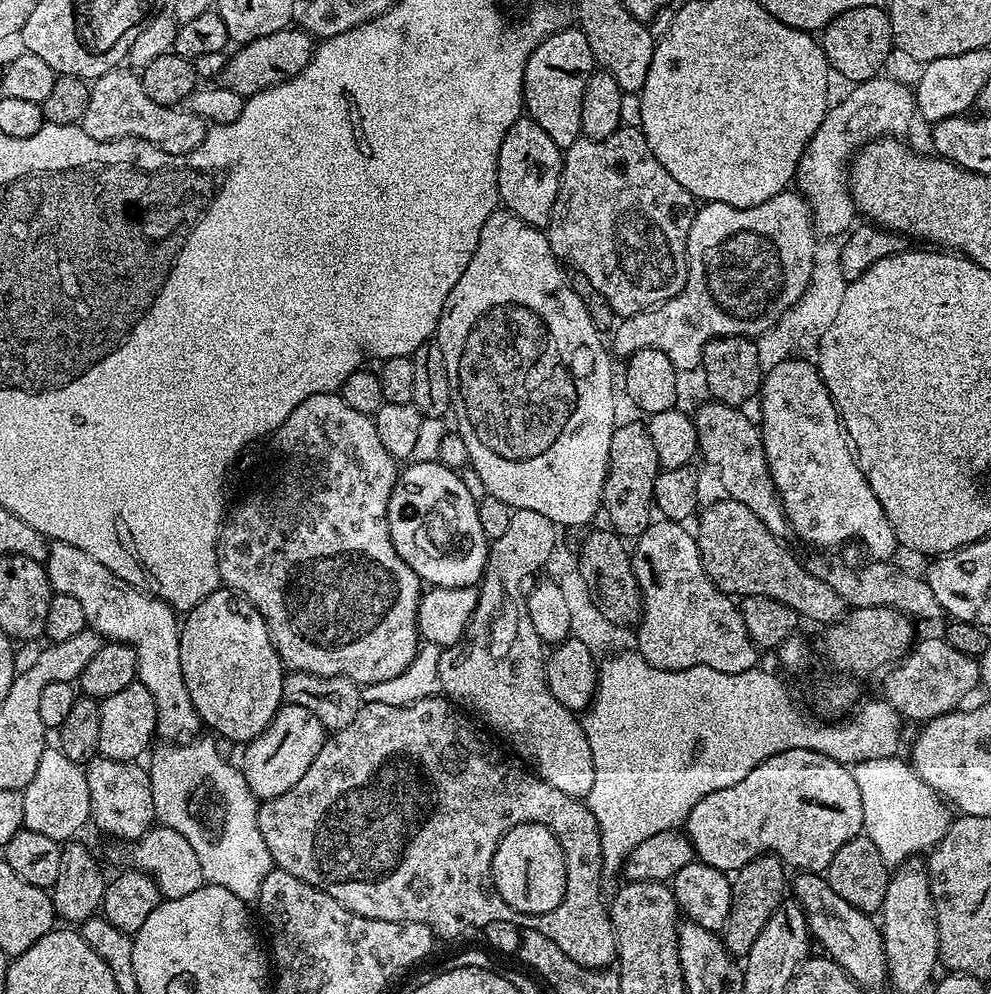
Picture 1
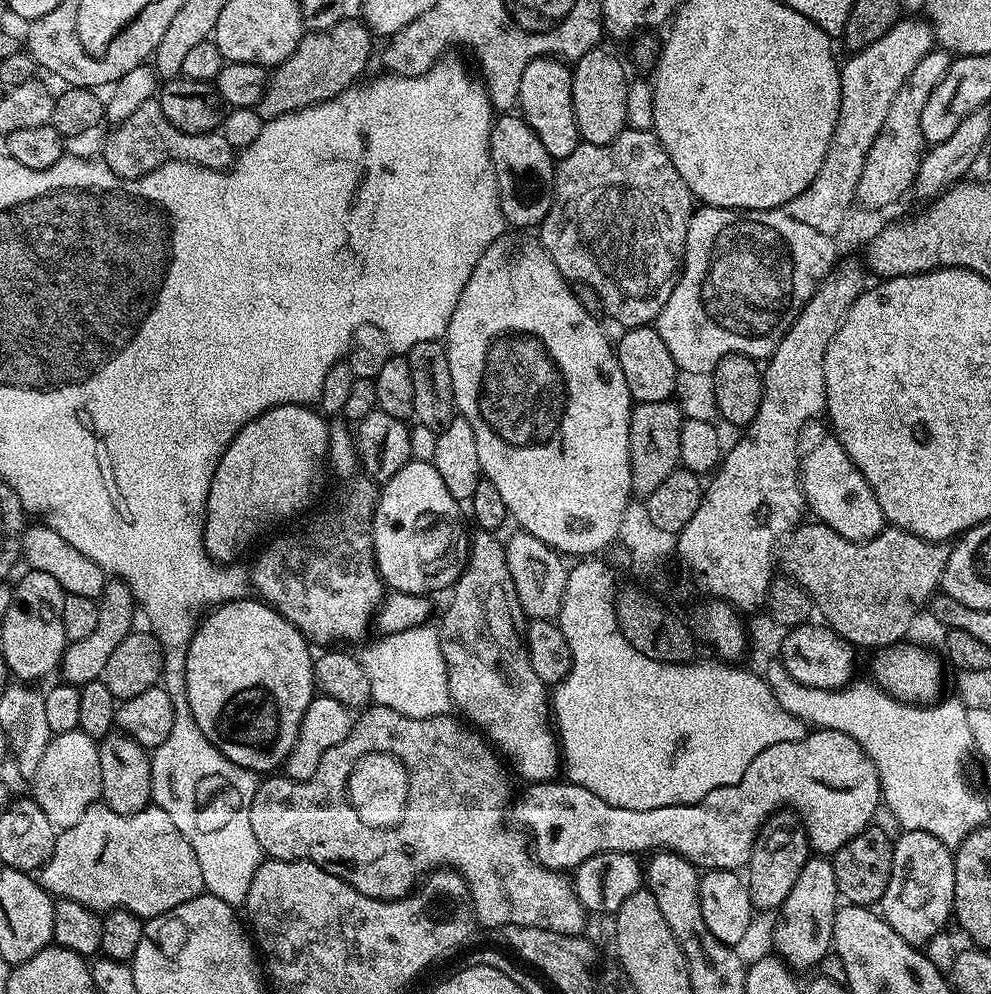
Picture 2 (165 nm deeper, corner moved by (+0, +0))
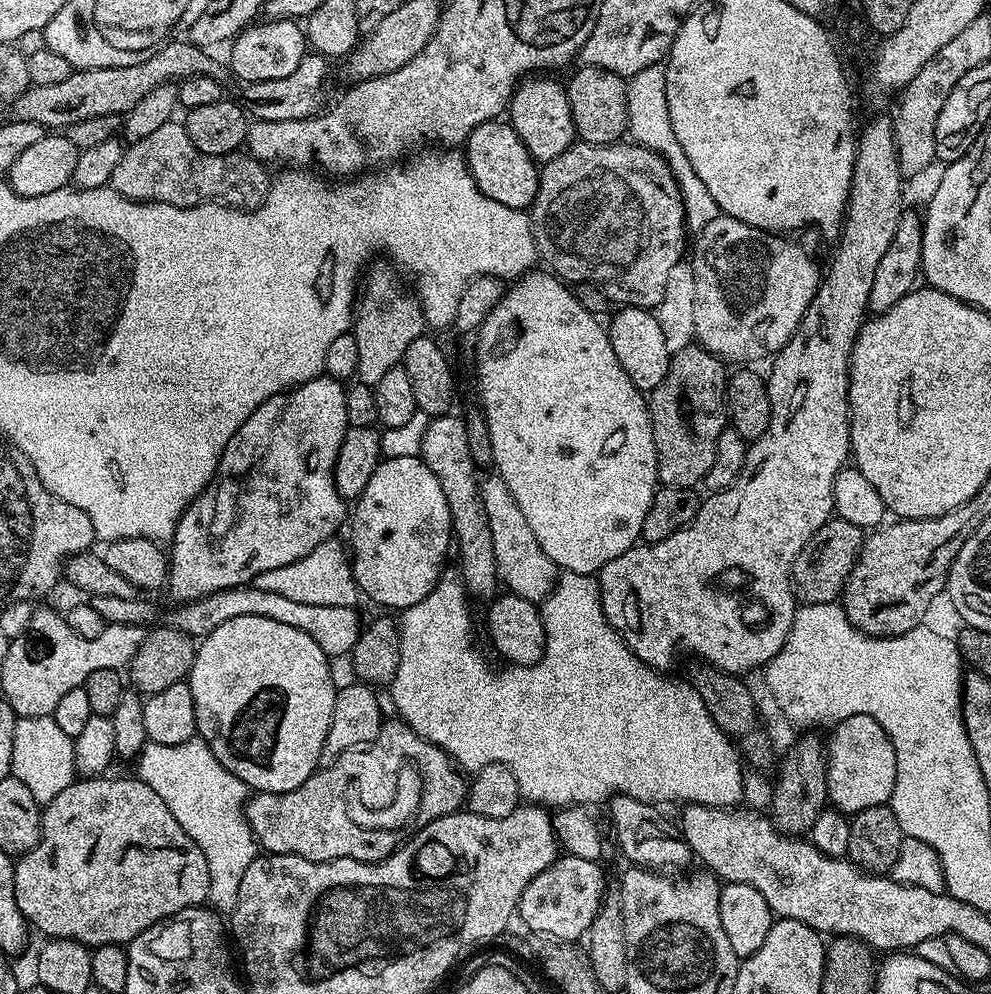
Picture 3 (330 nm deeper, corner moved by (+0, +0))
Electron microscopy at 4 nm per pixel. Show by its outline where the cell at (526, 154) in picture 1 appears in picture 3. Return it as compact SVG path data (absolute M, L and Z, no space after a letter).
M497 118L482 122L482 126L474 126L463 145L462 155L468 162L478 190L482 190L486 198L494 198L494 202L502 202L502 206L531 209L540 185L540 168L530 150L526 150L522 138L518 138L512 129L511 123Z

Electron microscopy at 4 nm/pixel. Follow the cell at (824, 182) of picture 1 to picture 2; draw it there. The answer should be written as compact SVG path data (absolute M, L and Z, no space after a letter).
M933 50L910 70L910 78L898 90L894 102L890 106L890 112L884 122L862 170L862 176L856 187L855 199L863 207L878 208L886 203L894 203L901 199L903 192L906 193L913 187L916 171L919 170L921 157L926 151L926 141L922 134L922 109L930 94L934 94L934 86L946 78L950 70L953 57L943 50Z

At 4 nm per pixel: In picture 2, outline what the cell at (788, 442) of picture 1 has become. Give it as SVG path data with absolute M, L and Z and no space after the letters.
M834 438L820 440L816 448L803 453L800 462L800 487L804 490L804 498L811 515L813 512L816 515L813 517L819 523L832 527L842 538L865 542L875 538L886 527L882 506L878 506L878 498L874 498L874 490L870 490L870 482L866 482L858 466L854 466L850 454L846 454L846 450Z

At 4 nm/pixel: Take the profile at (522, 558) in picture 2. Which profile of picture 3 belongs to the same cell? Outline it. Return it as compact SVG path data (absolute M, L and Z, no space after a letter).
M498 474L483 477L480 480L480 497L486 510L486 518L490 522L490 538L494 538L494 558L496 574L501 585L504 584L513 596L521 596L533 602L543 602L551 594L556 585L558 569L556 563L546 558L546 550L538 546L538 538L534 538L534 530L526 523L518 502L514 502L514 494L506 486L506 482Z

